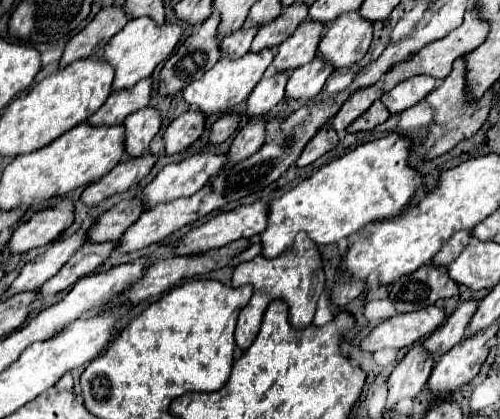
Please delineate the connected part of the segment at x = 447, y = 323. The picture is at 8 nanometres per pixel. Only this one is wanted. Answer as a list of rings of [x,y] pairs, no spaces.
[[[470,298],[470,300],[462,300],[458,302],[458,306],[454,308],[454,312],[444,320],[444,324],[430,336],[424,340],[424,346],[430,354],[434,354],[436,358],[440,358],[446,350],[450,350],[456,342],[460,342],[464,338],[466,326],[472,320],[472,314],[476,312],[480,300]]]

